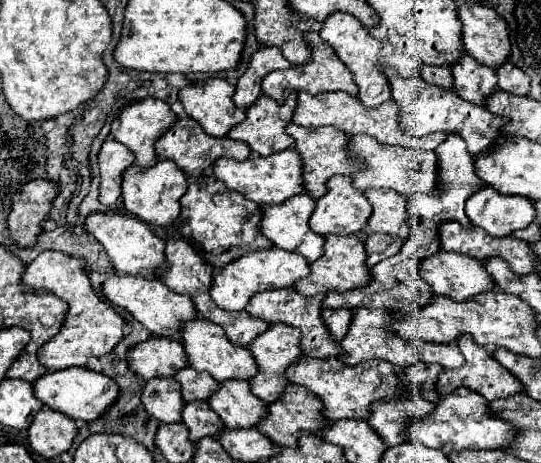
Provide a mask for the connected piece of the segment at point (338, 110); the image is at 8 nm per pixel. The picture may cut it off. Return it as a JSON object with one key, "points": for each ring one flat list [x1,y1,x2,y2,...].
{"points":[[299,92,299,104,297,104,297,110,293,116,293,124,305,126,309,130,315,130,321,126,335,126,335,128,347,132,349,136,369,134,369,136,377,138,381,144,395,144,395,146,407,146,407,148,435,150,447,138,447,134,443,134,443,132,433,132,423,138,409,138,399,130,397,122,399,122,399,106,395,104,395,100,387,100,377,108,367,108,365,104,361,104,359,98,349,96,347,92,327,92,327,94,319,94,319,96]]}

